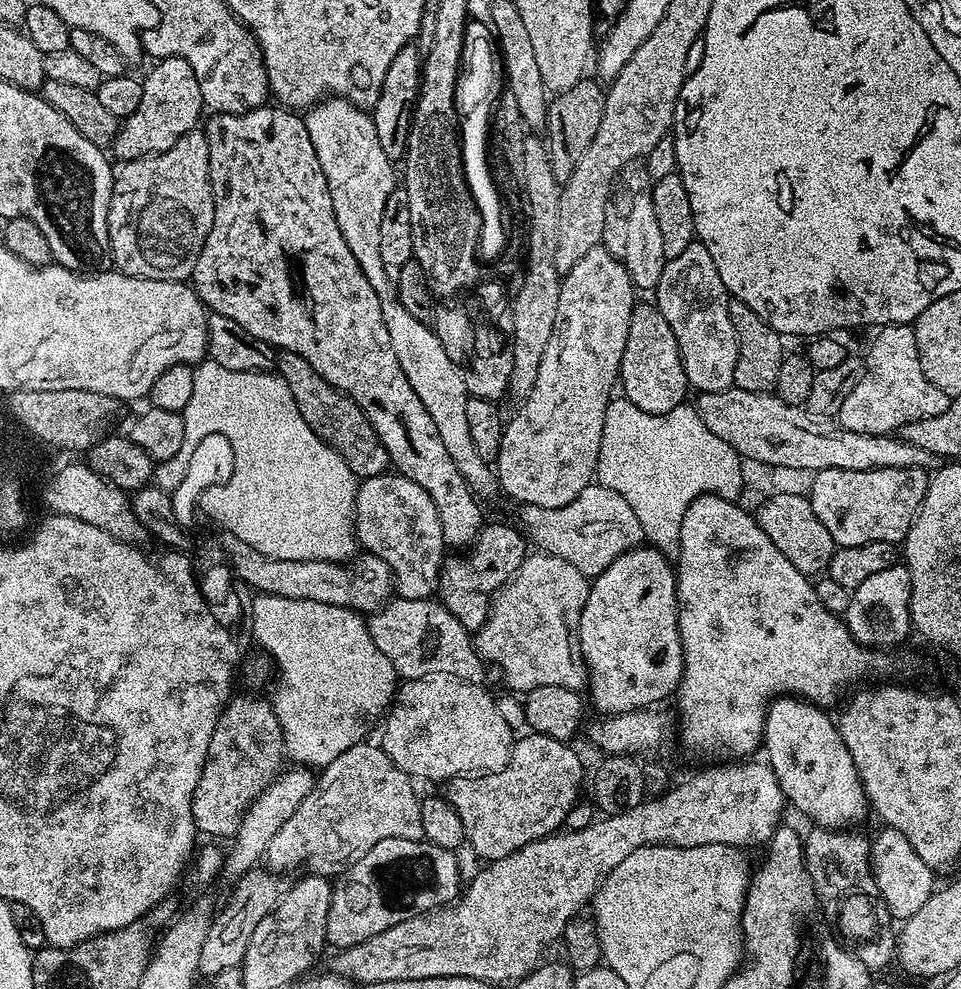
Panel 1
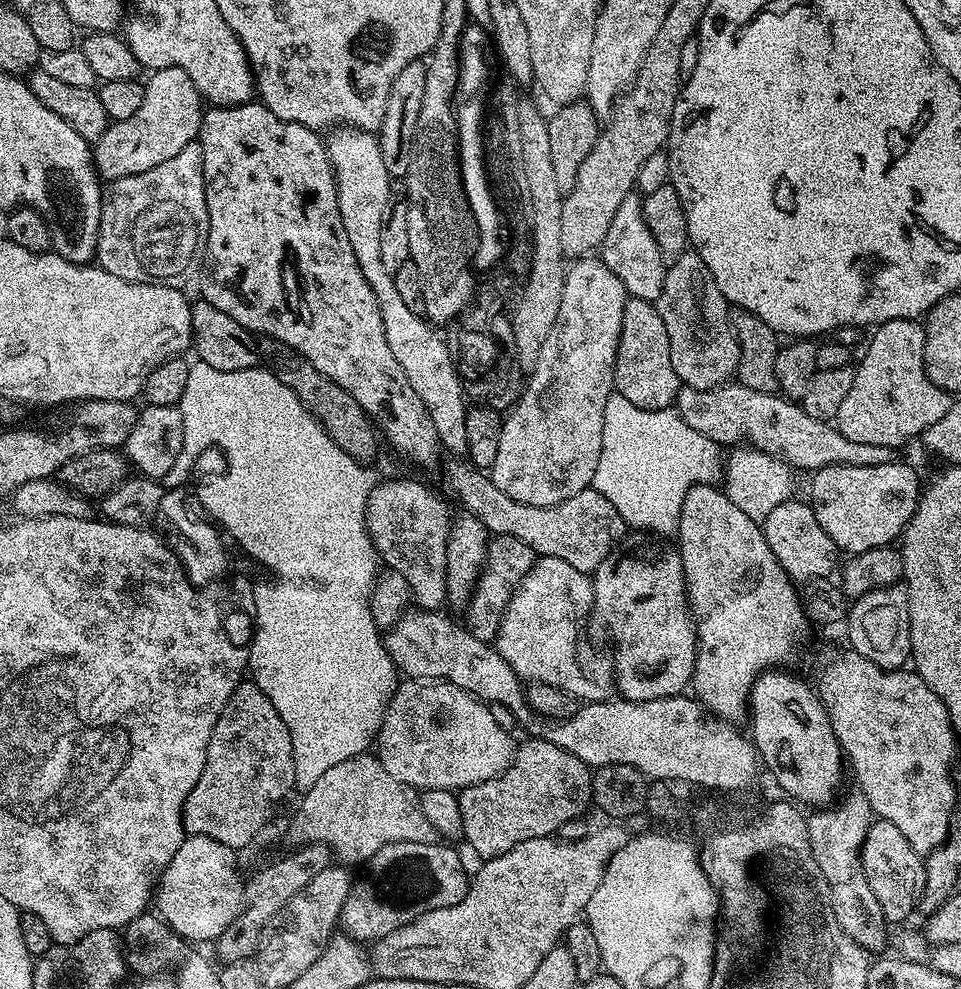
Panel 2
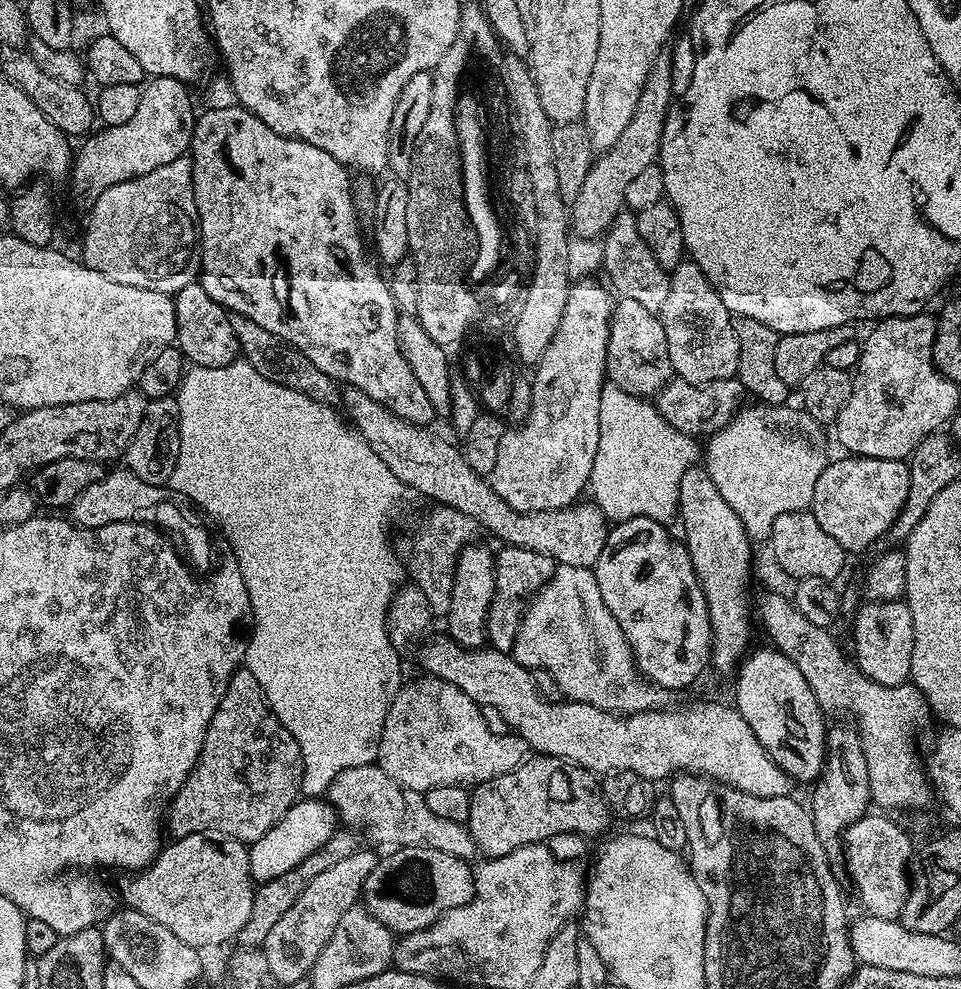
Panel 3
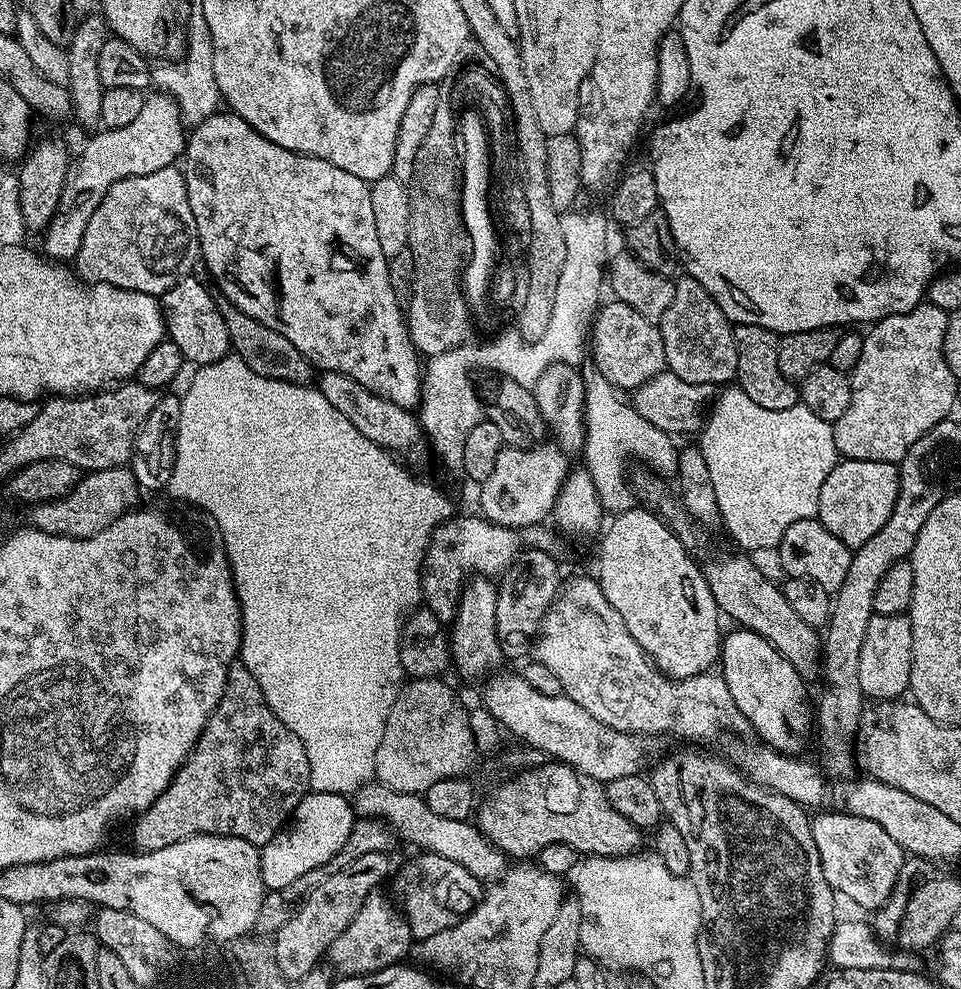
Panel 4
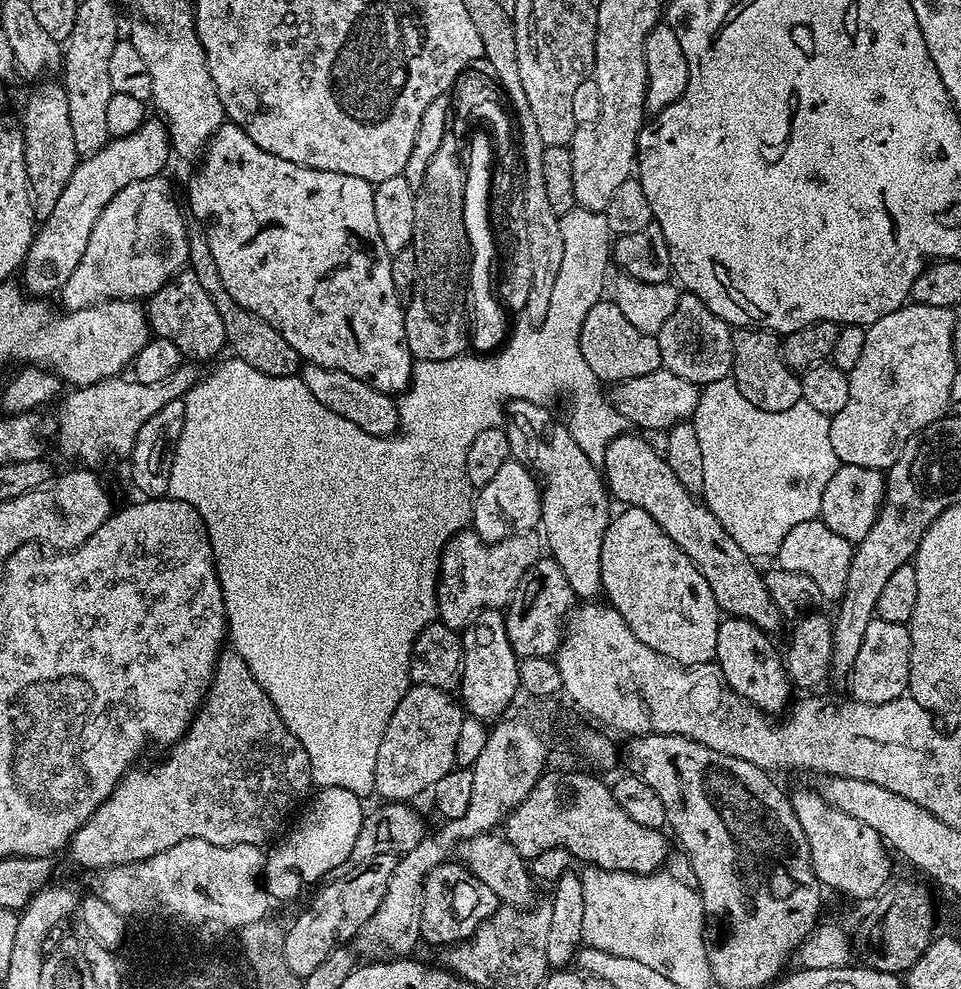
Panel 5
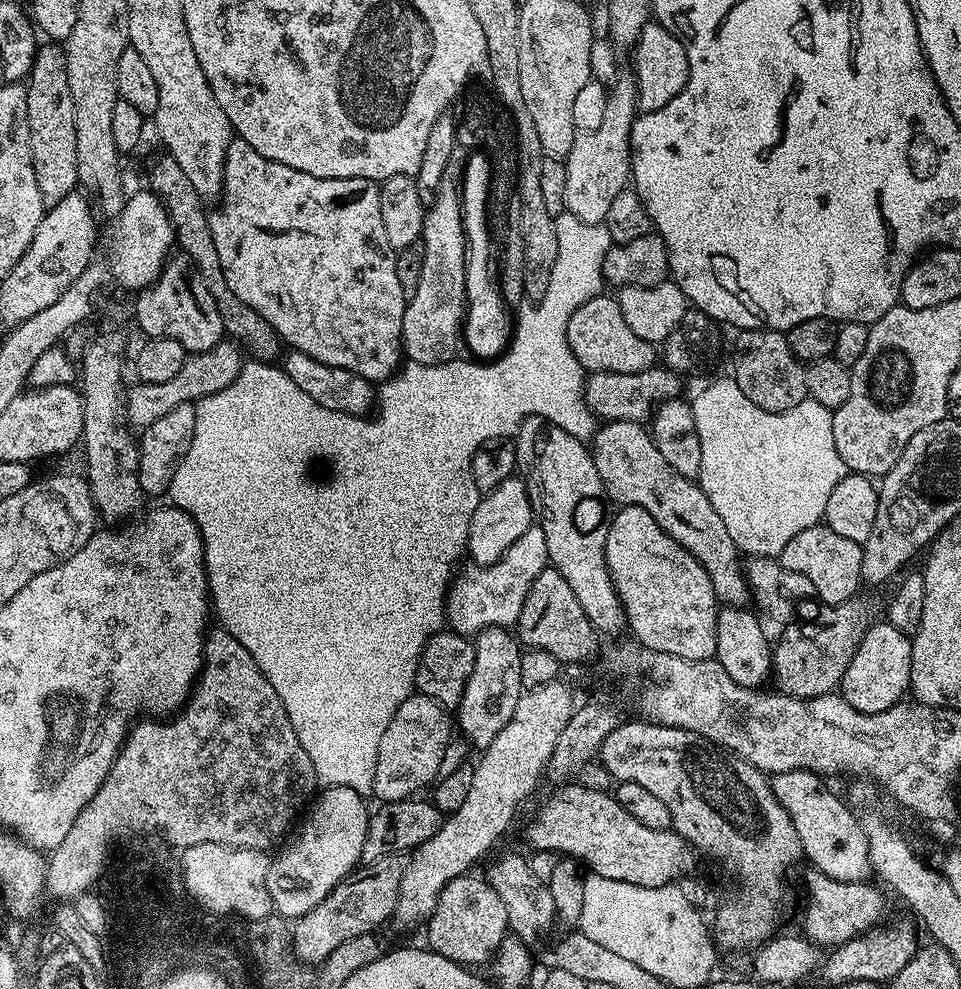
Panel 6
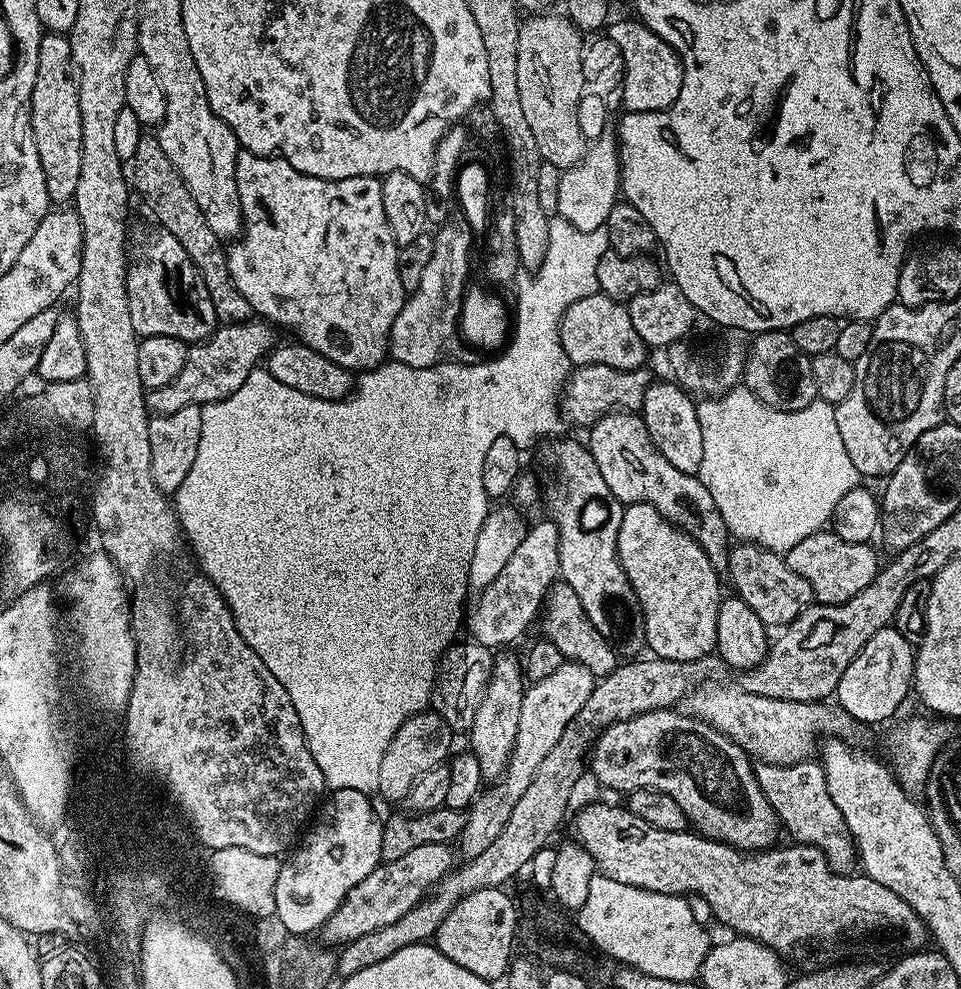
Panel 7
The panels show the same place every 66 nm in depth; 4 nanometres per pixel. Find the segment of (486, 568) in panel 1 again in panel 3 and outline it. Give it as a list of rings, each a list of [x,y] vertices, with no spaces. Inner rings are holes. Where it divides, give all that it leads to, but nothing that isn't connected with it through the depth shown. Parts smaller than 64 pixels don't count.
[[[501,547],[496,557],[496,596],[488,611],[487,643],[500,652],[511,653],[516,635],[520,629],[520,620],[528,607],[528,601],[552,579],[552,572],[556,568],[556,561],[548,556],[538,554],[534,550],[525,548]]]

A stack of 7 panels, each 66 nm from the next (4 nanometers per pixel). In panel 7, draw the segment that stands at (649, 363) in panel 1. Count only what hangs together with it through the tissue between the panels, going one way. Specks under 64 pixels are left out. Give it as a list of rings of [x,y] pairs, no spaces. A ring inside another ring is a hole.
[[[597,294],[587,296],[566,310],[560,319],[560,341],[562,350],[566,350],[566,358],[570,358],[573,366],[597,364],[598,366],[614,366],[614,370],[634,370],[645,367],[644,359],[650,355],[650,349],[642,338],[638,338],[638,330],[634,330],[634,322],[630,322],[627,307],[619,300],[611,300],[609,296]]]

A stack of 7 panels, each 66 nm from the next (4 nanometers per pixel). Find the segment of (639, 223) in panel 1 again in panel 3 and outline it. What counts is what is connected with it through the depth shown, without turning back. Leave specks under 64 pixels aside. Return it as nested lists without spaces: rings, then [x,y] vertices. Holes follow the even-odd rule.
[[[621,210],[608,227],[608,231],[604,233],[602,243],[604,245],[602,272],[608,275],[607,283],[620,296],[634,298],[634,302],[646,306],[646,310],[659,313],[662,302],[666,302],[666,294],[670,291],[670,272],[661,266],[658,258],[654,258],[642,234],[638,234],[635,215],[631,211]]]

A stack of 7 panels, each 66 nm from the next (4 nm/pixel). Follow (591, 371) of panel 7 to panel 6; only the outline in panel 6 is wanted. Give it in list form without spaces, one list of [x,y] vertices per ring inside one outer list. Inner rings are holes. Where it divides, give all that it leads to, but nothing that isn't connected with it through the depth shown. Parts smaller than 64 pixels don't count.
[[[653,366],[634,374],[594,372],[586,380],[588,409],[601,421],[629,420],[635,424],[647,421],[657,405],[677,399],[681,377],[667,366]]]

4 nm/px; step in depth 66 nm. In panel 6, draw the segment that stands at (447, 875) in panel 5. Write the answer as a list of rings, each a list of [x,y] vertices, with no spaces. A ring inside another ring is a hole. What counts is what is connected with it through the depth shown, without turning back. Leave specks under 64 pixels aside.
[[[465,874],[449,881],[436,899],[432,915],[427,917],[427,947],[433,952],[465,966],[487,965],[496,955],[500,943],[509,935],[507,908],[488,884],[473,874]]]

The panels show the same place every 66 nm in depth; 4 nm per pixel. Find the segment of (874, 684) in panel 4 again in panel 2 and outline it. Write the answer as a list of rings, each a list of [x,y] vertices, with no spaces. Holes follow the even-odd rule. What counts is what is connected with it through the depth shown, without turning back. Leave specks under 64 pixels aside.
[[[899,583],[872,588],[866,594],[851,601],[846,617],[848,624],[847,647],[862,654],[874,666],[889,670],[900,670],[909,663],[912,655],[910,642],[910,610],[908,609],[908,590]]]

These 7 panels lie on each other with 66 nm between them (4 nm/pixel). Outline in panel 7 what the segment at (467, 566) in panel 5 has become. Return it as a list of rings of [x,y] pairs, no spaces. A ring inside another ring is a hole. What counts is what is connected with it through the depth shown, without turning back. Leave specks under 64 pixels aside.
[[[555,519],[540,520],[529,527],[522,538],[522,546],[518,546],[518,550],[514,550],[514,558],[506,562],[506,570],[502,570],[502,574],[498,574],[498,578],[479,593],[480,601],[473,608],[471,605],[467,613],[466,628],[472,631],[471,639],[475,643],[496,650],[499,644],[512,644],[522,639],[524,631],[535,620],[537,623],[548,592],[560,575],[559,541]]]

